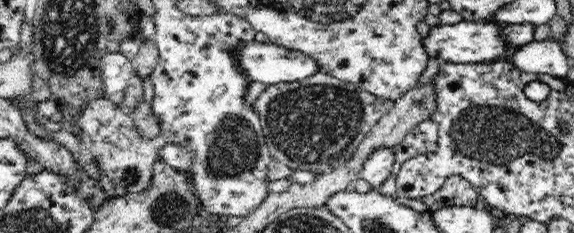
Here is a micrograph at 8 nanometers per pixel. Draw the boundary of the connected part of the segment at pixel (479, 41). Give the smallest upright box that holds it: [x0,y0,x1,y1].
[424,19,513,63]

